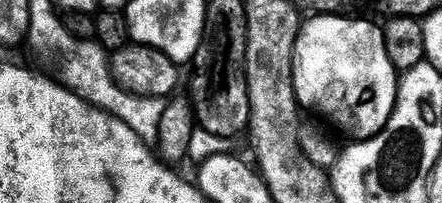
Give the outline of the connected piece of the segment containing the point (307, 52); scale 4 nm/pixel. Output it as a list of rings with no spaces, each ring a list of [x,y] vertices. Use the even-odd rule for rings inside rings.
[[[311,16],[295,39],[292,78],[294,96],[303,110],[311,109],[336,128],[362,137],[395,110],[400,77],[388,59],[382,29],[352,18]]]

